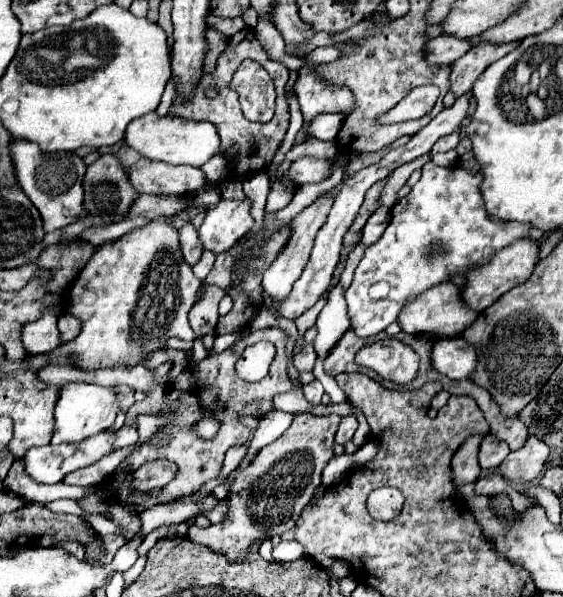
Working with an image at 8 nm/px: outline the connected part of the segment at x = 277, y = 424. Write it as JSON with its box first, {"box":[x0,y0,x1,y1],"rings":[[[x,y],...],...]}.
{"box":[240,410,294,468],"rings":[[[274,410],[270,416],[264,416],[250,440],[250,446],[248,446],[248,456],[244,458],[244,462],[240,464],[240,468],[244,468],[248,464],[248,460],[254,456],[254,452],[258,452],[258,448],[264,448],[266,444],[270,444],[274,438],[278,438],[294,420],[294,414],[288,414],[288,412],[280,412],[280,410]]]}

